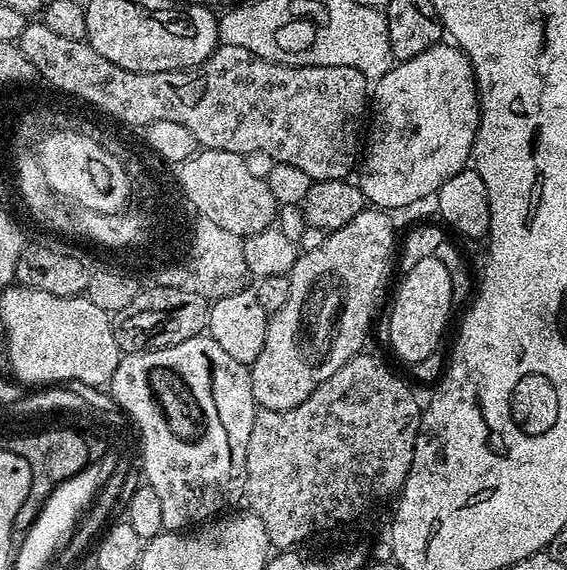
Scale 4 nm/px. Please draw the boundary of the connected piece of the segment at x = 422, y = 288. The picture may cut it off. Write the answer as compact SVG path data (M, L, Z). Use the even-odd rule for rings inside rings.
M427 256L421 261L417 261L406 269L407 273L399 280L399 285L395 288L395 297L391 300L391 310L389 310L388 324L391 327L389 341L391 348L399 352L403 360L419 360L415 362L427 362L431 352L439 348L439 335L447 328L447 304L453 301L453 286L449 282L449 270L445 270L445 262L441 262L437 257Z

